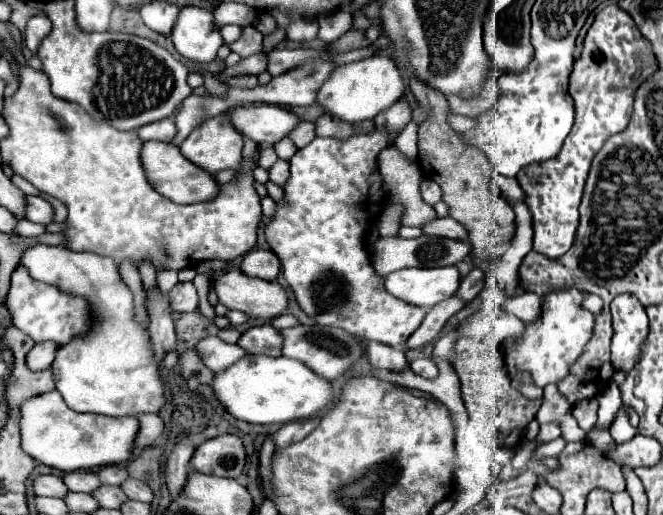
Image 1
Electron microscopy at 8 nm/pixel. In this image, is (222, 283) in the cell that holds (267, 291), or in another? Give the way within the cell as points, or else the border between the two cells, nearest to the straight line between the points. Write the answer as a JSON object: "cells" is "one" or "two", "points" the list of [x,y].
{"cells":"one","points":[[243,293]]}

